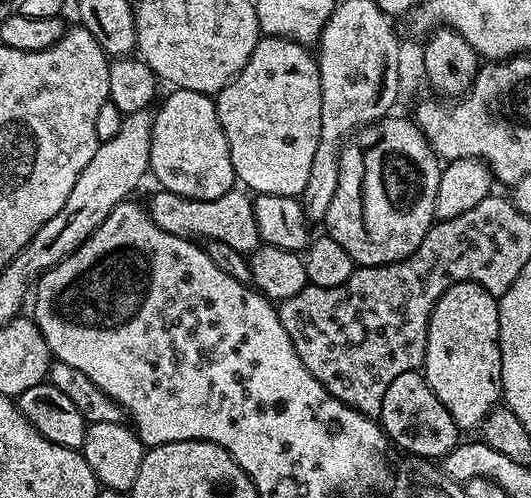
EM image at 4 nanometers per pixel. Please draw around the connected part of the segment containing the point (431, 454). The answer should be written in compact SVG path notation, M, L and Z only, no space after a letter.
M421 371L400 374L400 378L393 380L392 386L384 390L384 402L380 406L377 419L387 437L397 447L399 444L404 451L410 452L406 454L414 458L434 462L444 458L460 443L460 430L452 414L448 414L444 402L436 398L432 386L428 386L426 377Z

